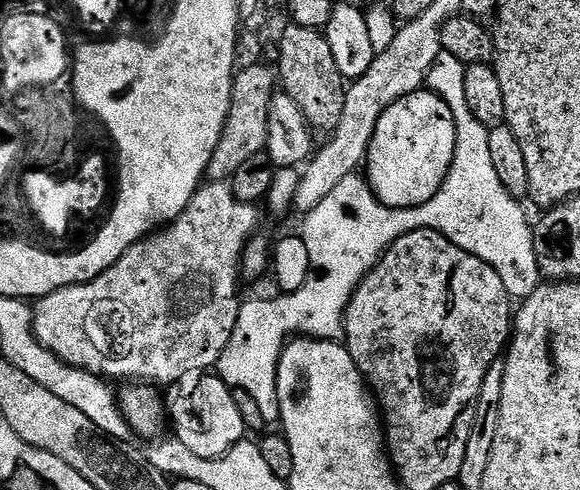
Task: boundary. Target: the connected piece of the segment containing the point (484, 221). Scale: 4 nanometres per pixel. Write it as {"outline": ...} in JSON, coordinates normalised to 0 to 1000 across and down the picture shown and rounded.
{"outline":[[[760,108],[752,114],[752,131],[741,141],[741,153],[734,157],[734,176],[750,192],[757,192],[779,220],[779,237],[786,253],[786,310],[779,327],[779,343],[766,367],[766,376],[738,408],[722,420],[710,424],[676,424],[664,420],[641,392],[638,373],[629,361],[616,353],[600,357],[545,424],[538,424],[528,439],[528,455],[517,469],[517,484],[524,498],[531,498],[531,531],[534,533],[534,561],[524,582],[502,600],[481,598],[479,608],[459,608],[453,616],[419,614],[410,629],[407,669],[400,678],[400,694],[386,710],[386,718],[376,729],[372,763],[398,792],[414,792],[428,800],[436,816],[441,816],[450,847],[460,865],[481,859],[479,851],[479,745],[483,727],[495,698],[509,686],[522,690],[559,690],[583,694],[591,688],[593,659],[597,655],[597,631],[622,580],[626,567],[643,551],[645,541],[657,531],[667,506],[690,482],[719,469],[750,469],[766,480],[779,498],[800,506],[814,522],[834,531],[869,571],[869,588],[879,598],[881,610],[898,612],[909,608],[914,598],[936,573],[934,549],[928,545],[924,531],[924,506],[921,504],[921,473],[916,447],[907,447],[900,431],[902,414],[884,404],[862,376],[862,359],[855,359],[855,341],[848,335],[848,316],[841,302],[841,278],[845,259],[836,257],[821,237],[814,237],[814,220],[807,220],[807,196],[800,196],[800,155],[805,129],[786,122],[786,114]]]}

